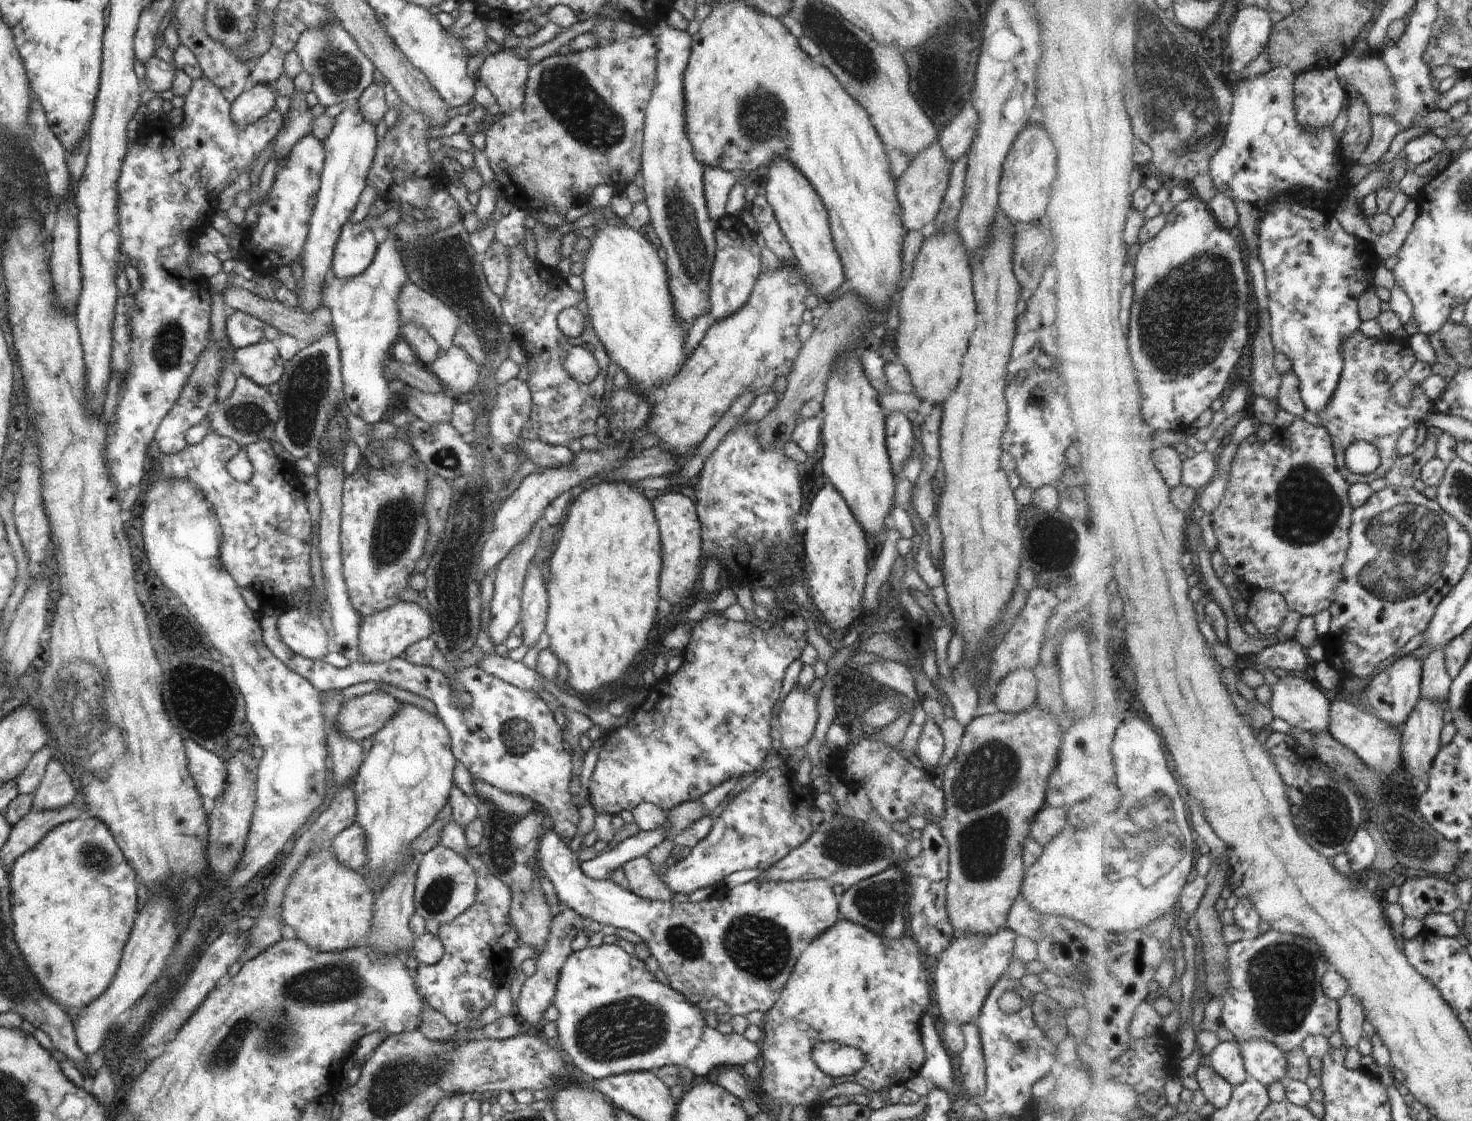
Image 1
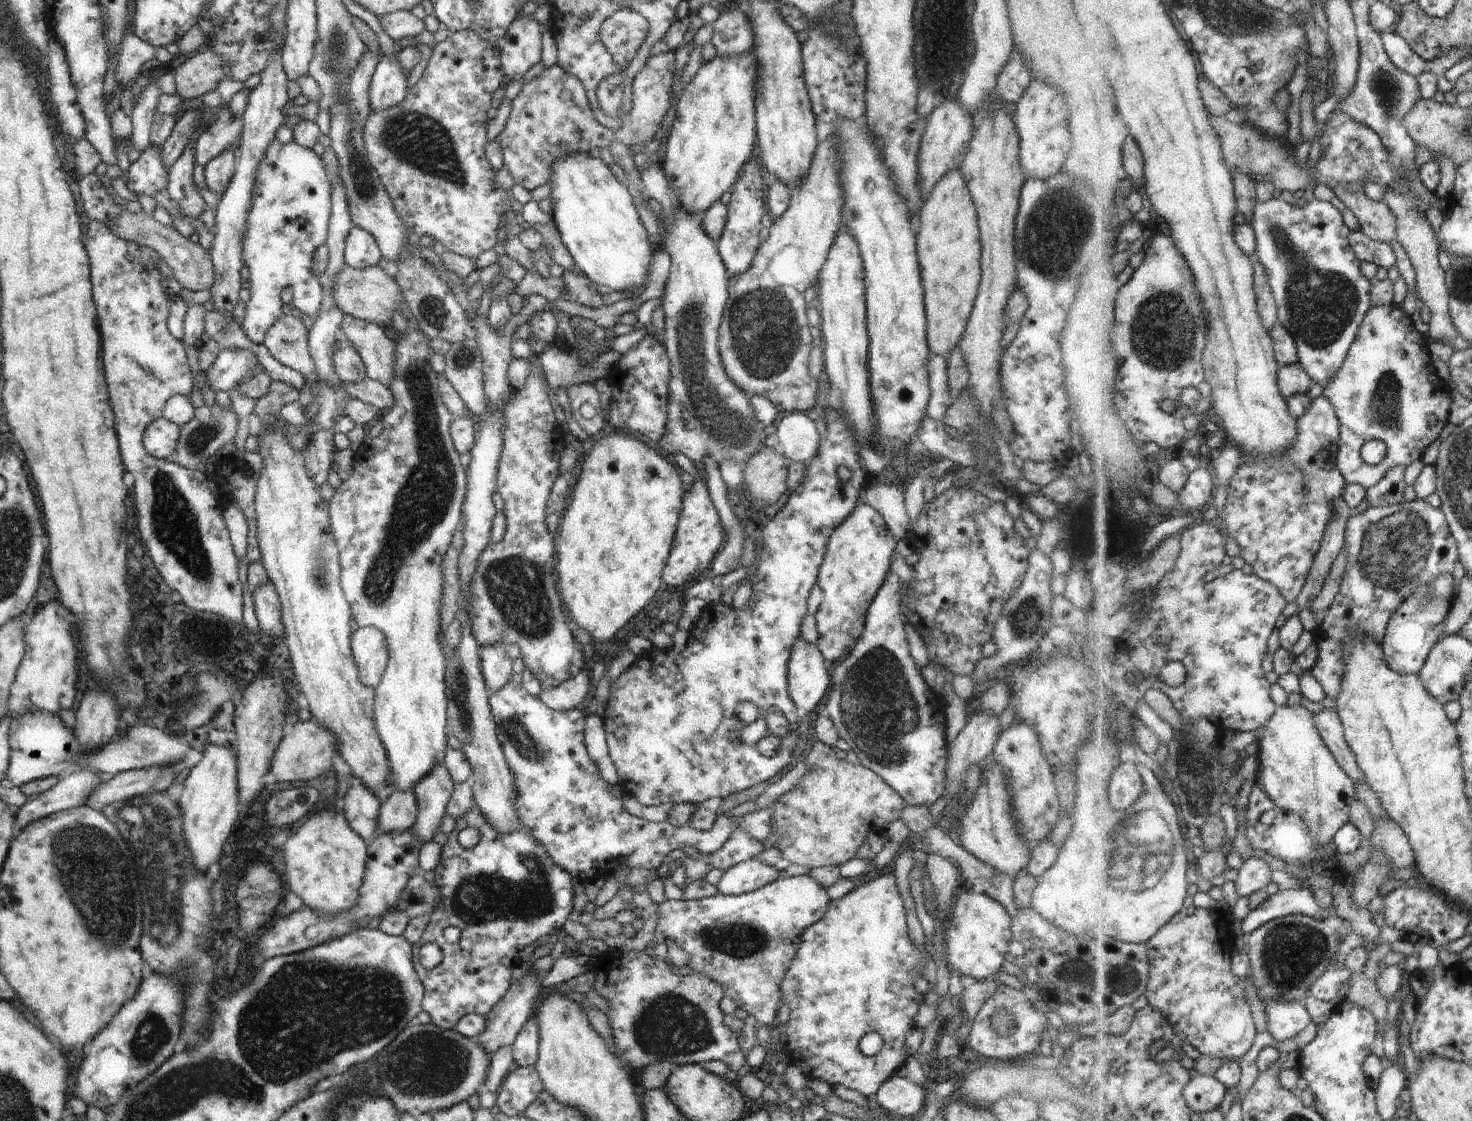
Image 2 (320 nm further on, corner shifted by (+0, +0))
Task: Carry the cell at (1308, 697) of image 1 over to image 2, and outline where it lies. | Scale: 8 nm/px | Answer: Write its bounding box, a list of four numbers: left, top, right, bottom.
[1316,708,1367,782]

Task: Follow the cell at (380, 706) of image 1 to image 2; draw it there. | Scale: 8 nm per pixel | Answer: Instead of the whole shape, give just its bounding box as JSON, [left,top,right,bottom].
[270,718,338,784]

